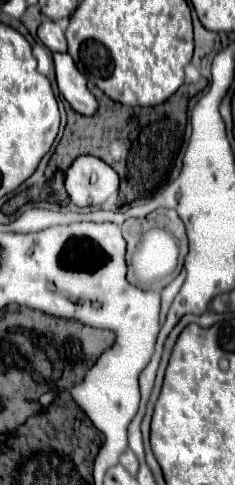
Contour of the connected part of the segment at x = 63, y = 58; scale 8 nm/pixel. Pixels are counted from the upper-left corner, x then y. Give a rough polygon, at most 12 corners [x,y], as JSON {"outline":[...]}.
{"outline":[[54,54],[56,80],[66,102],[94,116],[98,102],[68,54]]}

